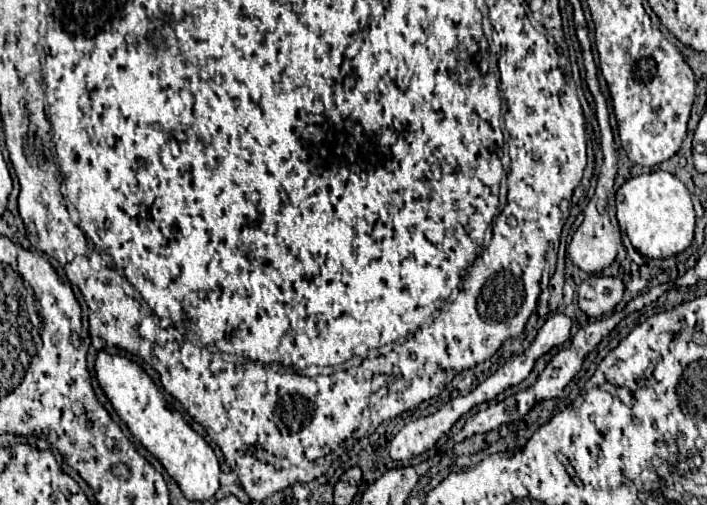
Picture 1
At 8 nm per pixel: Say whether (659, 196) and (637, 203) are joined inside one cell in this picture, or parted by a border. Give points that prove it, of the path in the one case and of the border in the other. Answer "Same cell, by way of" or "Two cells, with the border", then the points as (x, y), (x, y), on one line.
Same cell, by way of (651, 205)

